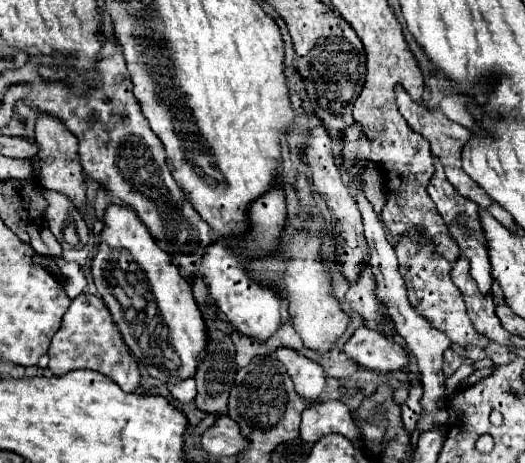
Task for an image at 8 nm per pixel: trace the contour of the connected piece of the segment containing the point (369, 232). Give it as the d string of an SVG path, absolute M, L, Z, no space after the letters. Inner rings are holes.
M355 189L355 201L359 205L361 217L363 217L363 225L365 225L365 239L369 243L369 265L373 267L373 275L377 279L377 297L387 305L387 313L391 315L391 319L395 321L397 333L407 341L407 347L413 351L413 355L417 357L417 365L419 365L419 373L421 373L421 381L423 381L423 397L421 397L421 407L425 413L433 413L433 411L443 411L443 407L439 407L439 399L445 397L447 389L445 389L445 375L441 371L443 365L443 351L451 347L451 341L437 329L433 329L425 317L421 317L407 301L407 289L405 289L405 281L397 271L397 255L393 251L393 245L387 241L387 233L385 233L385 225L379 219L379 215L373 211L373 205L369 203L369 199L365 197L363 189Z

